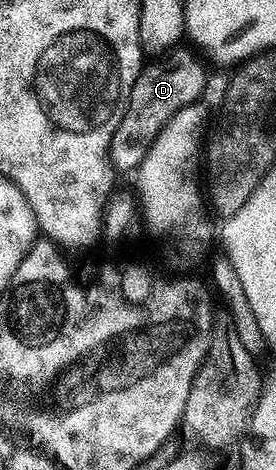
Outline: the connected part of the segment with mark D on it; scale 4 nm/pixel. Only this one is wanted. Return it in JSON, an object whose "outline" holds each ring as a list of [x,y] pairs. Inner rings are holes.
{"outline":[[[184,45],[171,46],[154,63],[146,62],[137,74],[135,85],[131,89],[129,107],[123,113],[123,121],[119,121],[119,129],[115,129],[115,137],[111,137],[109,146],[109,162],[114,172],[136,172],[143,161],[147,149],[155,141],[159,129],[179,113],[187,105],[198,102],[205,91],[205,67],[201,59]]]}

